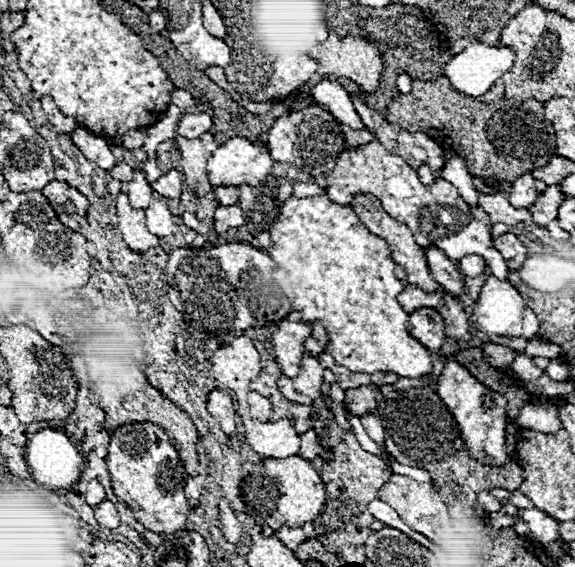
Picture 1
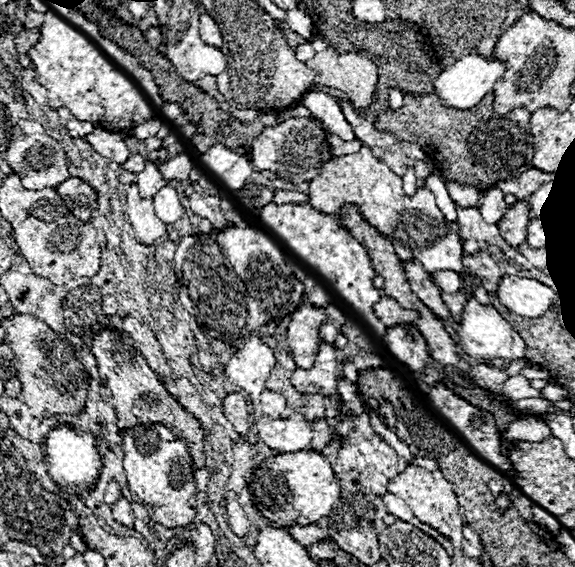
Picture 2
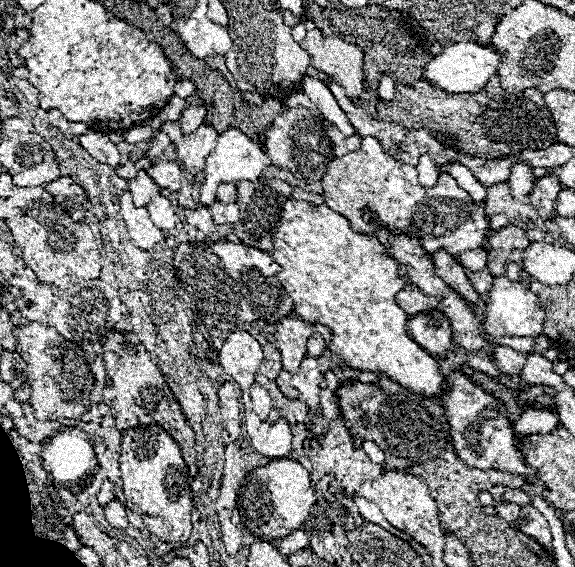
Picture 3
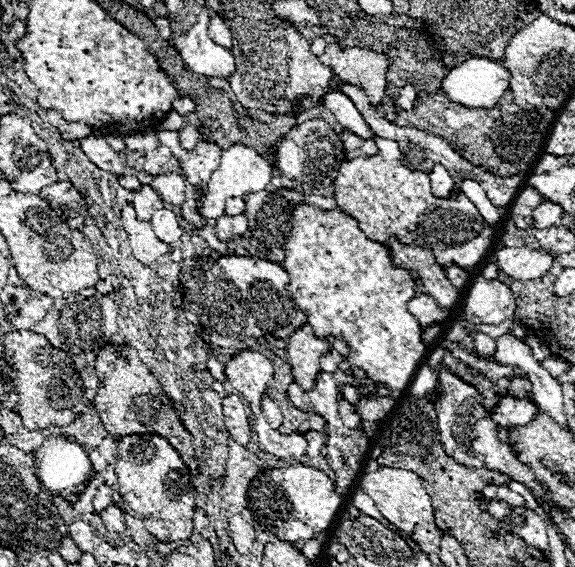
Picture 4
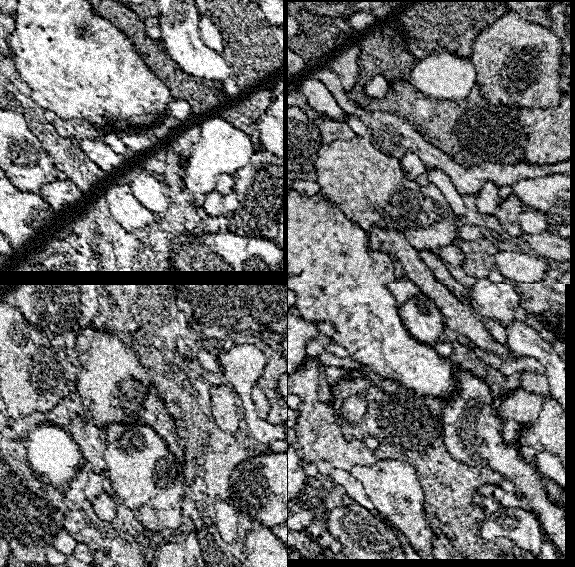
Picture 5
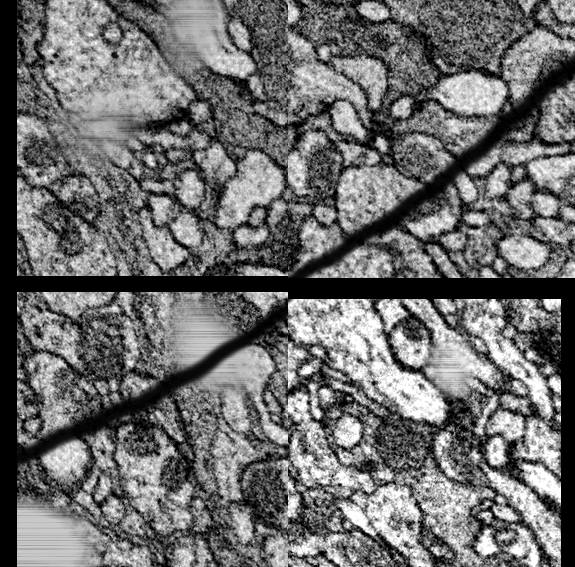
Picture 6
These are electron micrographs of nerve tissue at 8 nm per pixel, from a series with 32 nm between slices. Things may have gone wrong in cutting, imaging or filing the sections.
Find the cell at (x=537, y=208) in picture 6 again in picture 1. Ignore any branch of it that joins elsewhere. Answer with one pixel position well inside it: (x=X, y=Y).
(x=571, y=215)

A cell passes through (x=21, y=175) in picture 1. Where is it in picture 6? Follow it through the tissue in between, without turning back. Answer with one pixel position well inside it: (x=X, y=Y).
(x=29, y=146)

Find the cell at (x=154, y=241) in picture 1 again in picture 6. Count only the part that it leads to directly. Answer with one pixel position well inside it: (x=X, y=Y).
(x=167, y=254)

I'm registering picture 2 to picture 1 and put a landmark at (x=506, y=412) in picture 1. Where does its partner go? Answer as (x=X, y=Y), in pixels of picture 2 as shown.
(x=497, y=426)

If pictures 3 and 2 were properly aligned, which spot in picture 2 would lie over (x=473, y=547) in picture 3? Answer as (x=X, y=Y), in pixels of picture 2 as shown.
(x=487, y=537)

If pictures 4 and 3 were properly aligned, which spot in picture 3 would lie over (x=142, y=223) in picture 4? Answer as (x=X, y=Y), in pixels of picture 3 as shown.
(x=139, y=212)

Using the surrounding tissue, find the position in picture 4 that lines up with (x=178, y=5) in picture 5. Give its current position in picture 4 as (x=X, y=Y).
(x=189, y=8)

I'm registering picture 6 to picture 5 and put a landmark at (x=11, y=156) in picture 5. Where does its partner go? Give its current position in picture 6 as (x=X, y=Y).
(x=29, y=155)

